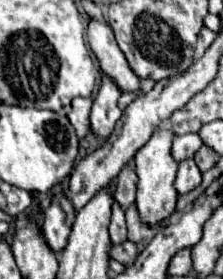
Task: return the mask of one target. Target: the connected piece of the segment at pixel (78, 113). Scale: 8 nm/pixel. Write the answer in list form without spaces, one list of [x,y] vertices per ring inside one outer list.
[[[76,97],[72,101],[72,111],[68,113],[68,119],[74,125],[78,139],[84,139],[88,129],[90,129],[90,121],[88,121],[90,107],[92,107],[92,99],[90,97]]]

